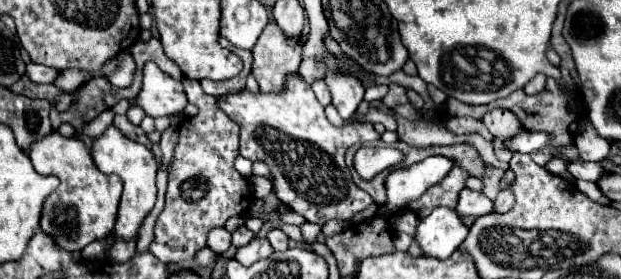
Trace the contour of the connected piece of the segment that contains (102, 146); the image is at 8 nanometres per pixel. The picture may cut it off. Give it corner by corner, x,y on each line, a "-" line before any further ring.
113,125
99,137
95,139
93,147
91,147
91,155
95,159
95,165
99,167
99,171
103,173
115,173
121,177
123,181
123,197
121,197
121,205
119,205
119,213
117,213
117,221
113,227
113,235
105,237
105,239
97,239
93,243
89,243
89,247
85,247
81,251
81,256
87,261
101,260
105,257
105,249
109,245
109,239
117,241
137,241
139,235
139,227
143,223
143,219
149,215
149,211
155,205
155,197
157,197
157,187
155,187
155,177
157,177
157,157
151,149
147,149
145,145
127,139
125,135
121,135
119,129
115,129

